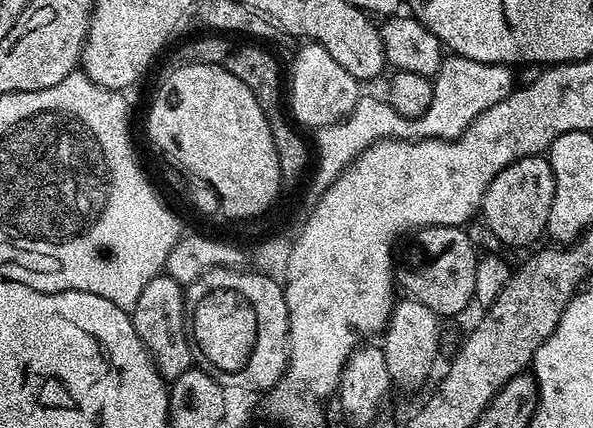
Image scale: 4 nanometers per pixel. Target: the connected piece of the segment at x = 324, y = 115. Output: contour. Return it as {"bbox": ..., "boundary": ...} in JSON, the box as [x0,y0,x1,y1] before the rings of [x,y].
{"bbox":[288,42,360,129],"boundary":[[[307,42],[306,47],[302,47],[294,55],[294,64],[291,65],[290,71],[288,67],[288,111],[292,116],[295,124],[303,123],[306,127],[317,129],[327,127],[333,123],[339,123],[347,115],[352,113],[352,109],[356,105],[356,101],[360,97],[359,80],[352,77],[352,73],[348,73],[348,69],[344,69],[344,65],[339,65],[332,58],[332,53],[328,53],[328,49],[324,49],[318,43]]]}

